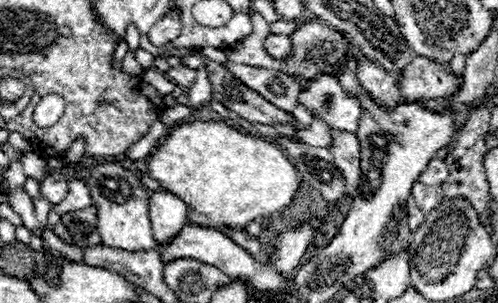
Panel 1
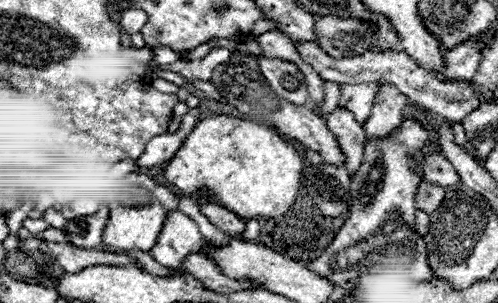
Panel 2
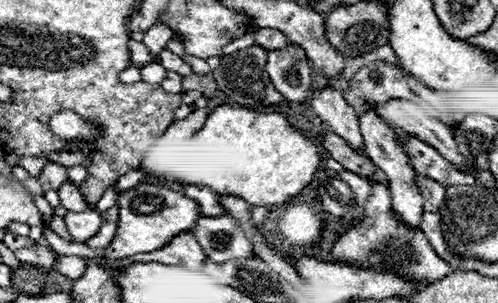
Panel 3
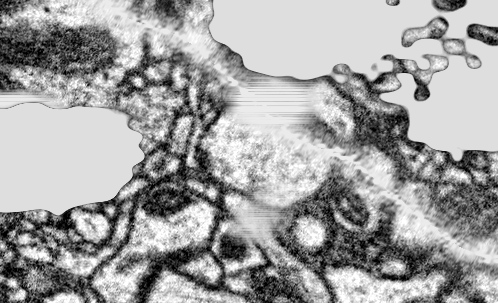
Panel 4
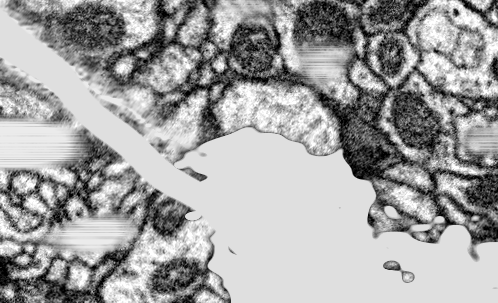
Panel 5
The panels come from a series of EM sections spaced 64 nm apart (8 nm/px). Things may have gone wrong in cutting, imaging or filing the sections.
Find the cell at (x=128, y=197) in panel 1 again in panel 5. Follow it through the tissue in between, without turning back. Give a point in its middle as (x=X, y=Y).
(x=170, y=261)

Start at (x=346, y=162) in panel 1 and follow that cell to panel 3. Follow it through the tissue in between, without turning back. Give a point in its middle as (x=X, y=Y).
(x=331, y=106)

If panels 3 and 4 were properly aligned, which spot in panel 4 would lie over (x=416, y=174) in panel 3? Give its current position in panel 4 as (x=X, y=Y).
(x=408, y=173)

